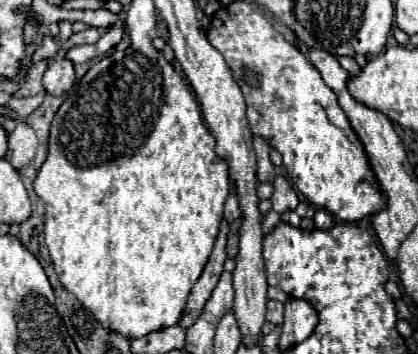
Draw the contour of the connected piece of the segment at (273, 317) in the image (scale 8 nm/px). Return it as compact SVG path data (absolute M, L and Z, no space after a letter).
M268 300L266 320L272 324L282 324L282 314L284 314L284 304L276 302L276 300Z

